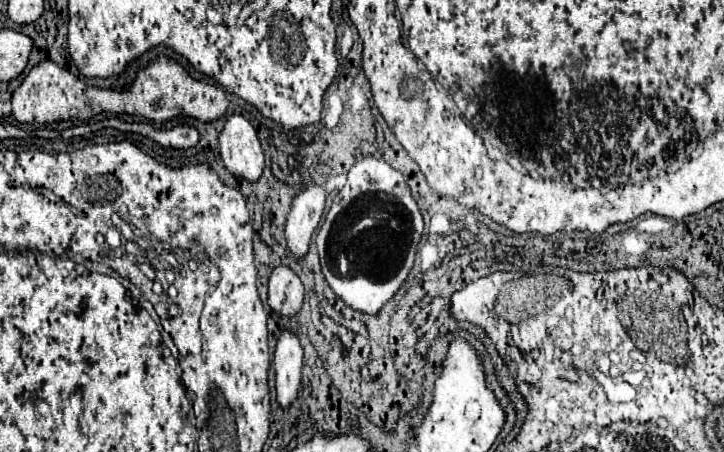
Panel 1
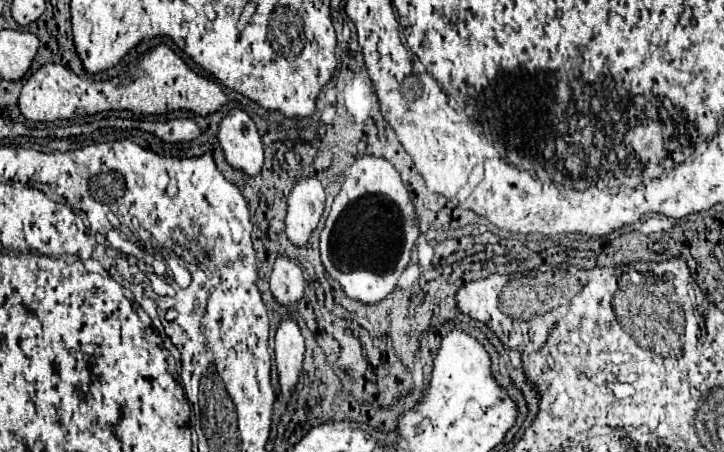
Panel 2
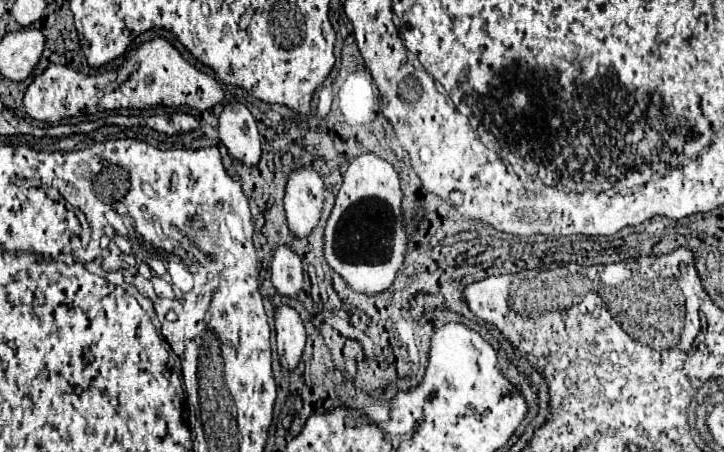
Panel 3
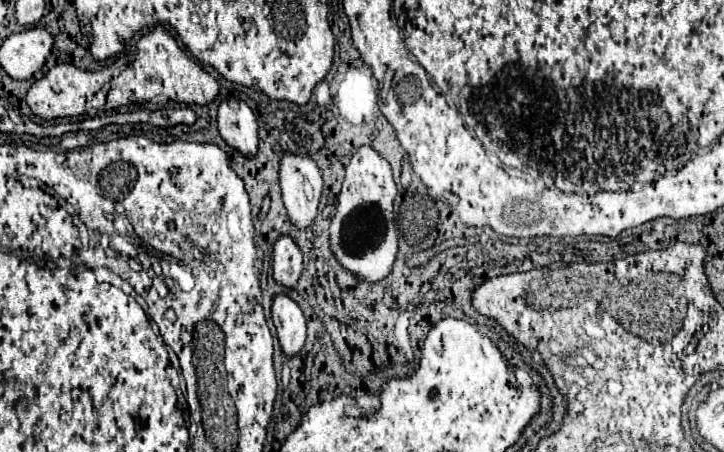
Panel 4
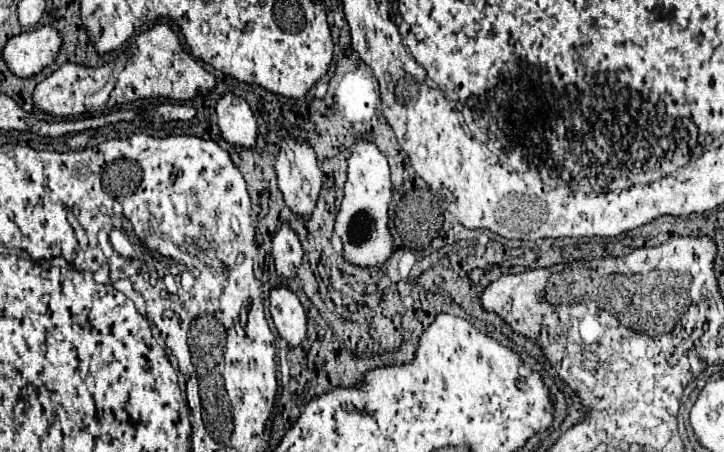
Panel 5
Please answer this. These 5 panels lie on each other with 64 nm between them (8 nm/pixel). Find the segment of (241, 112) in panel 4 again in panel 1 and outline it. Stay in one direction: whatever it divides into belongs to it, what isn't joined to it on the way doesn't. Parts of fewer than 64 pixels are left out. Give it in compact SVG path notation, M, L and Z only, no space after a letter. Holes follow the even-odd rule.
M232 114L220 132L220 158L228 172L250 182L258 180L264 168L264 152L254 126L242 116Z

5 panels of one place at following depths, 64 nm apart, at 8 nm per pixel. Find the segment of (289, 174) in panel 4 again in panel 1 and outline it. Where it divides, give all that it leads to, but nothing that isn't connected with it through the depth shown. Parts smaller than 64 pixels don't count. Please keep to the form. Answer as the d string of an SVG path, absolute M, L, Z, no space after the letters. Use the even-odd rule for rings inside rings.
M310 184L292 200L292 208L286 220L286 240L296 258L302 258L308 252L312 232L316 230L324 212L324 198L324 188Z

